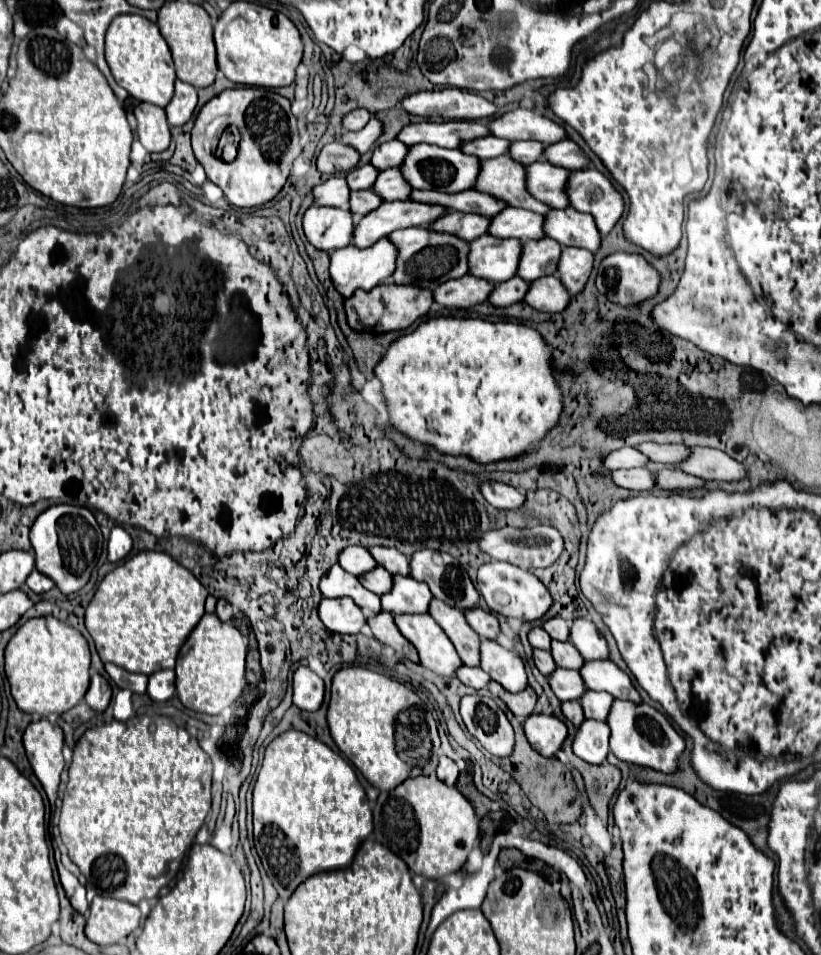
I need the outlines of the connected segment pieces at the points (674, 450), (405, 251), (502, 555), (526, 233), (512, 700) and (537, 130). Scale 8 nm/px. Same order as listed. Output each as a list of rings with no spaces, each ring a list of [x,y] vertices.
[[[641,443],[637,445],[641,453],[645,453],[651,461],[659,463],[673,463],[679,465],[689,457],[689,447],[687,445],[657,445],[657,443]]]
[[[409,227],[409,229],[399,229],[399,231],[391,233],[389,239],[399,249],[393,283],[421,285],[421,287],[437,289],[437,285],[443,285],[449,279],[457,279],[457,277],[463,277],[465,273],[469,273],[469,265],[467,265],[469,241],[465,241],[457,235],[439,233],[439,231],[433,231],[427,227]]]
[[[537,525],[537,527],[531,527],[531,529],[515,529],[515,527],[493,529],[493,531],[489,531],[481,537],[479,545],[493,559],[507,561],[511,565],[525,567],[525,569],[551,567],[559,559],[559,555],[563,553],[563,537],[555,527],[549,527],[549,525]]]
[[[509,207],[505,209],[505,213],[499,213],[497,217],[493,217],[493,227],[489,227],[489,233],[503,239],[515,237],[521,241],[543,239],[545,237],[543,223],[545,223],[545,215],[539,215],[527,209]]]
[[[491,681],[491,683],[489,683],[489,691],[491,691],[495,697],[499,697],[499,699],[513,711],[513,715],[519,717],[521,721],[525,721],[525,719],[533,713],[535,703],[537,703],[537,693],[535,693],[531,687],[527,687],[527,689],[521,691],[521,693],[509,693],[509,691],[505,691],[499,683]]]
[[[515,109],[509,111],[489,123],[489,129],[493,129],[493,135],[509,139],[509,141],[545,141],[545,145],[553,145],[563,141],[565,129],[551,121],[549,117],[543,117],[531,109]]]

